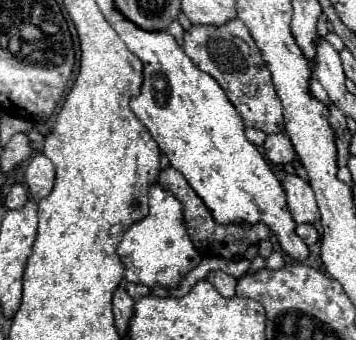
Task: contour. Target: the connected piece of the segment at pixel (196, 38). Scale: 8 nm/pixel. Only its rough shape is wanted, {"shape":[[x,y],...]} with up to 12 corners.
{"shape":[[233,19],[193,25],[183,51],[247,127],[283,131],[281,101]]}

